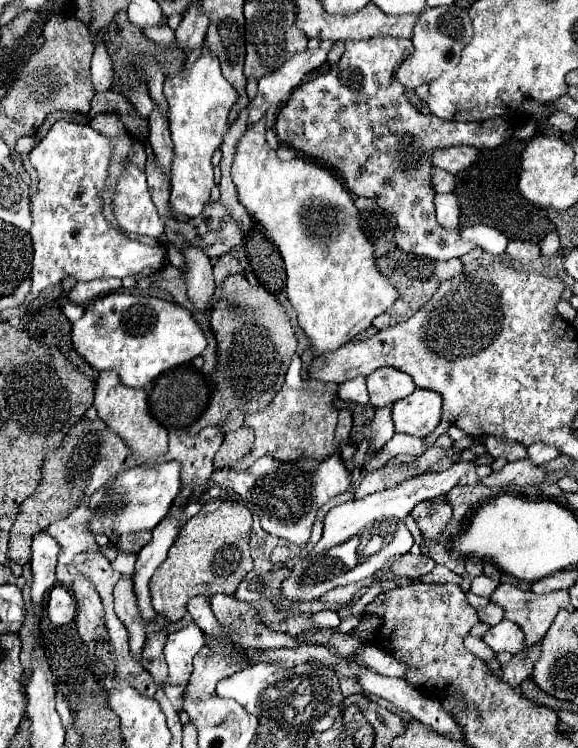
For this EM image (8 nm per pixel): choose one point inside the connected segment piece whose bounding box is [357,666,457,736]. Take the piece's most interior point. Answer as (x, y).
(425, 708)

